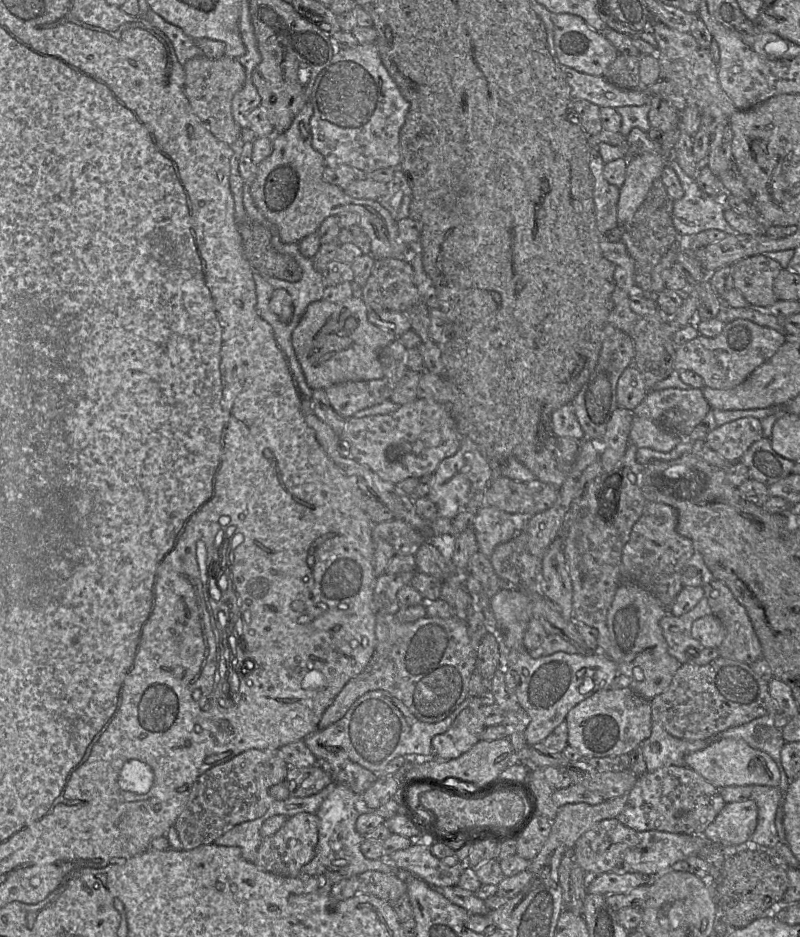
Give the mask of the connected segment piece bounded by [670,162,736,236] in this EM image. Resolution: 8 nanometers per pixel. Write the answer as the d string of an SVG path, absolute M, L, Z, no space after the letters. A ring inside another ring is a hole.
M670 162L683 187L684 195L673 206L672 220L676 230L683 236L717 229L736 233L725 219L726 204L720 198L706 194L681 168L678 162Z

